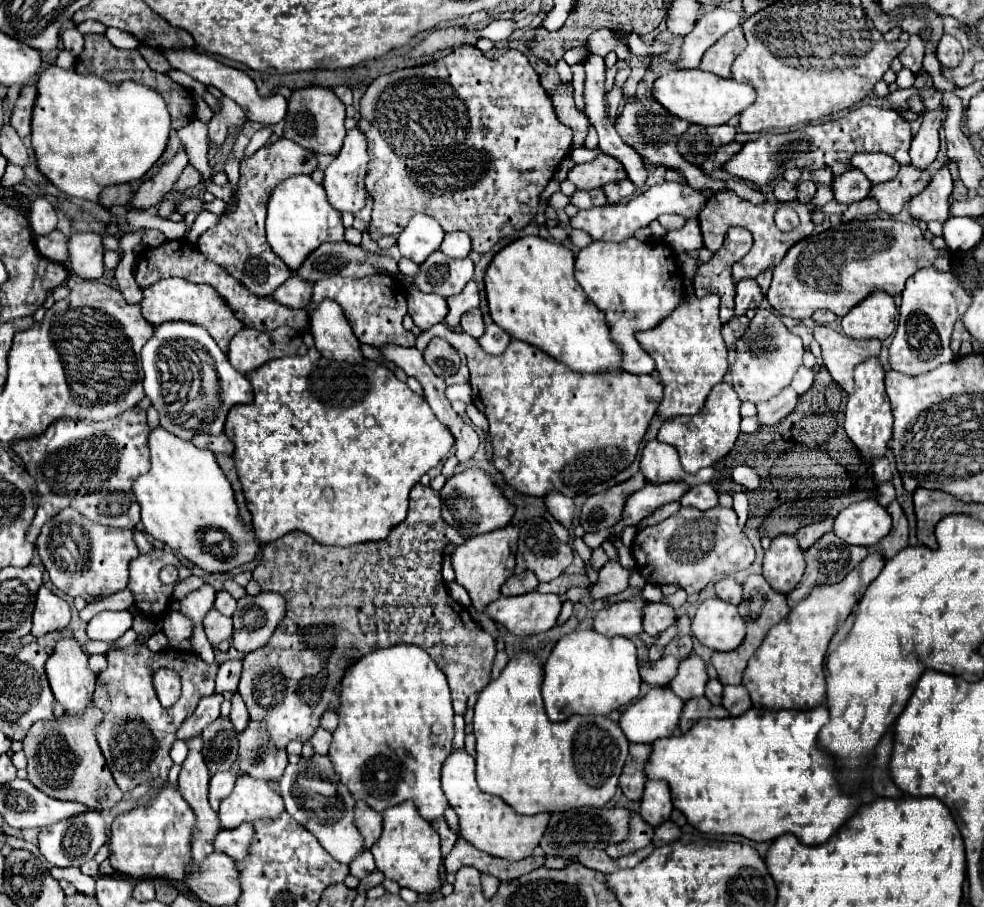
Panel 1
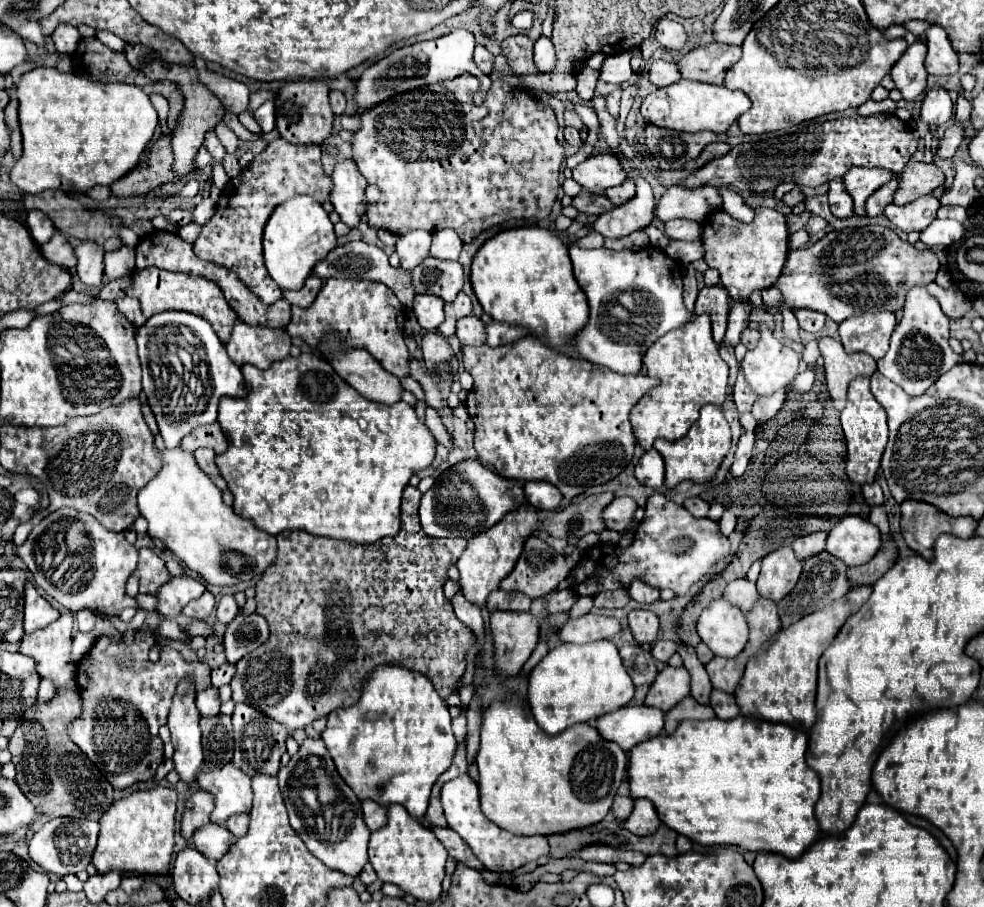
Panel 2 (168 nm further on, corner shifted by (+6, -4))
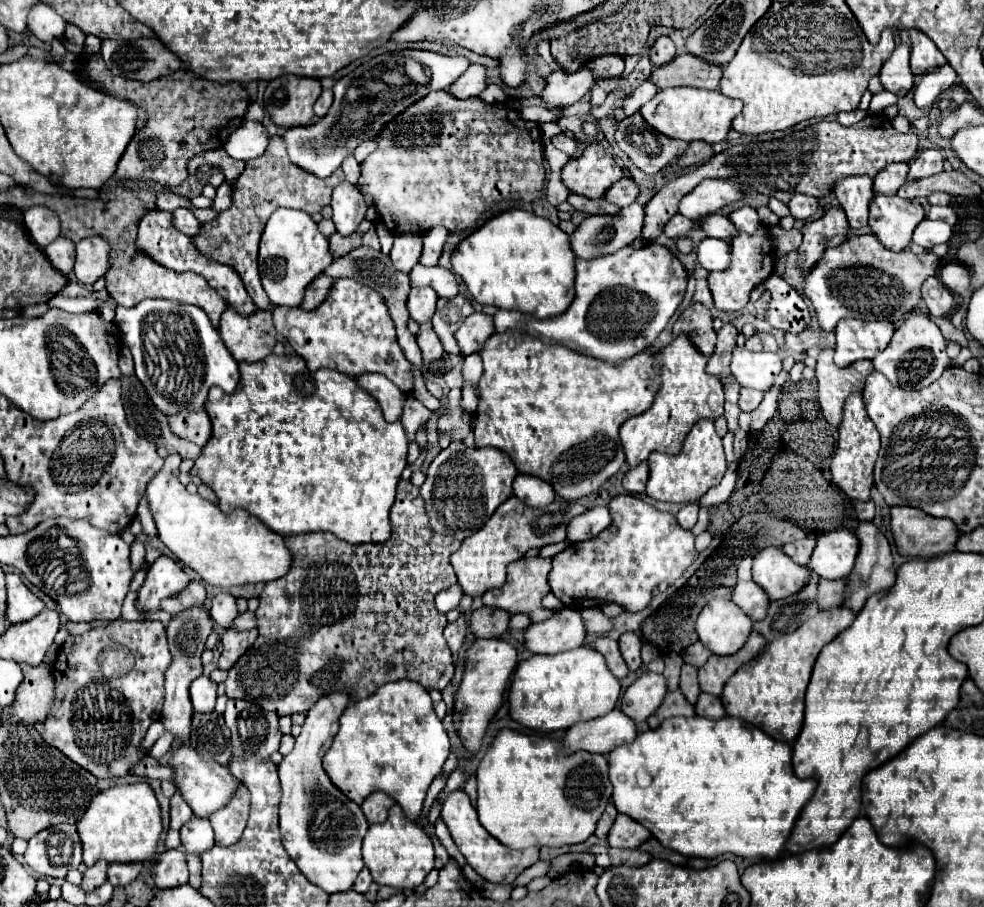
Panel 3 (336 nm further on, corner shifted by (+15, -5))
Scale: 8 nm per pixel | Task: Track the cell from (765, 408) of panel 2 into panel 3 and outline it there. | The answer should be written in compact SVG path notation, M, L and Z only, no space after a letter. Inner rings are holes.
M741 388L741 398L739 398L739 408L743 412L751 412L755 410L763 400L763 392L751 390L751 388Z

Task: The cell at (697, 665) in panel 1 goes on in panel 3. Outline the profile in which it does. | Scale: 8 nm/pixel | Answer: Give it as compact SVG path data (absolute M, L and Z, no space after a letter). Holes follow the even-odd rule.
M645 672L627 688L621 700L621 710L629 714L629 718L633 718L635 722L643 722L657 712L665 694L667 684L663 674Z

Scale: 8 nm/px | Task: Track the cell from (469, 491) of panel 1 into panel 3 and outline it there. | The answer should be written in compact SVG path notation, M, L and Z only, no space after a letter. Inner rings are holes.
M453 440L431 462L431 466L427 470L427 480L421 486L421 498L423 498L425 510L429 514L429 528L435 534L455 536L457 540L465 540L467 536L475 534L493 516L497 506L503 504L513 494L511 484L513 484L515 476L517 476L517 470L513 466L511 458L505 456L501 450L495 450L495 448L467 448L461 440Z

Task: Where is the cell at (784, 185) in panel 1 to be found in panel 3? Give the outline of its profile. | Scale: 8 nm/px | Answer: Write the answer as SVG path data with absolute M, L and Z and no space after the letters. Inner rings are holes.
M793 194L793 198L789 200L787 204L789 212L793 218L809 218L817 208L819 208L819 202L817 198L813 196L805 196L805 194Z

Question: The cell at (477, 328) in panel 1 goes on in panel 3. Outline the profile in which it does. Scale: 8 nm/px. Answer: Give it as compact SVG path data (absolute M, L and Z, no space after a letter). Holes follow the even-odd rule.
M473 312L467 316L461 324L461 328L455 332L455 340L461 348L461 354L473 354L481 348L481 344L495 332L493 328L493 318L485 316L481 312Z

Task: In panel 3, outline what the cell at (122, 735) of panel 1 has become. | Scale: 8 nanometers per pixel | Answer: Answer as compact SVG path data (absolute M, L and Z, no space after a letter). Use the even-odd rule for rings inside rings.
M113 620L113 624L97 626L81 636L69 636L53 666L55 706L47 720L37 724L37 730L45 742L59 748L67 758L89 770L95 778L123 778L131 774L131 768L145 758L145 752L141 752L141 742L151 722L159 720L161 716L163 676L169 664L171 654L165 626L161 622Z

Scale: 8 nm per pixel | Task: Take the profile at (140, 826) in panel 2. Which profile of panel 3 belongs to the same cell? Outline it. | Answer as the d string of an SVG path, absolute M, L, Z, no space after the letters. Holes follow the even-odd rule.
M147 782L117 784L105 792L99 792L85 818L77 822L77 830L83 842L83 864L93 866L97 860L111 862L147 862L157 852L157 842L163 830L161 806L153 788Z

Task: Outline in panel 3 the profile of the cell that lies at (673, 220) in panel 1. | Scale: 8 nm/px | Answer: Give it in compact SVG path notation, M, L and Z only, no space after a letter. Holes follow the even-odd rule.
M675 214L667 224L665 224L665 236L667 238L681 238L681 236L691 236L691 232L695 230L695 224L681 216L681 214Z

